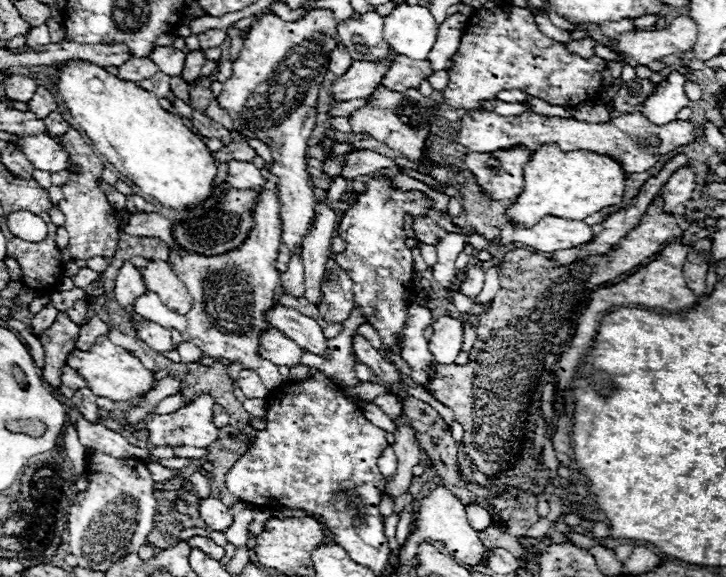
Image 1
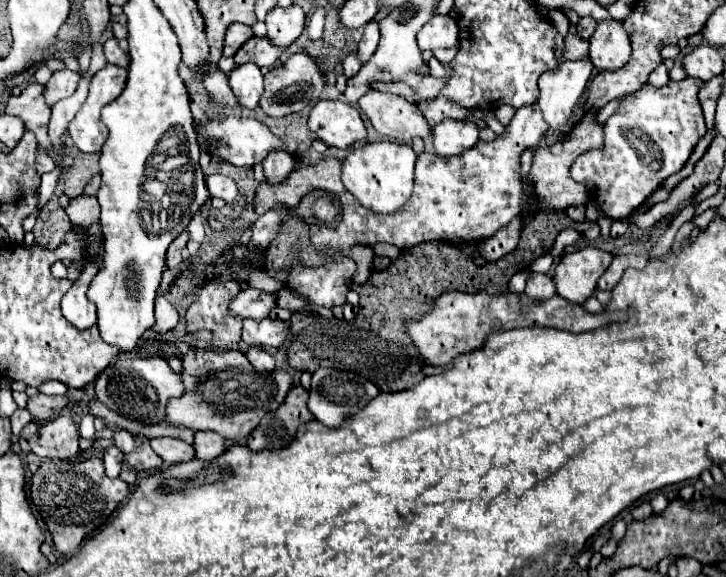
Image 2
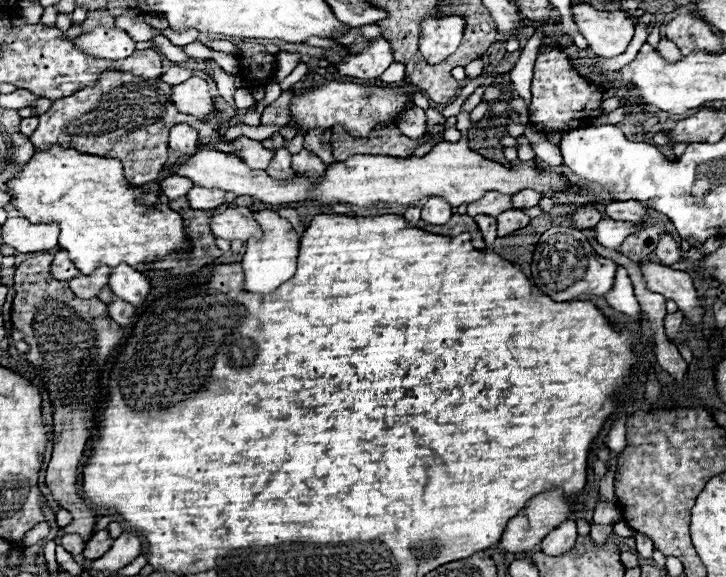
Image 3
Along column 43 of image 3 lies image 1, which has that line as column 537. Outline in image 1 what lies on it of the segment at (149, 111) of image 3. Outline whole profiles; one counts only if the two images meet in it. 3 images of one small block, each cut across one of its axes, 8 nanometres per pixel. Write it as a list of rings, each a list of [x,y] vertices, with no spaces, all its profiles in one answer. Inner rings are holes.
[[[468,112],[460,120],[460,144],[464,144],[472,152],[494,152],[500,148],[510,148],[514,144],[522,144],[532,152],[544,144],[558,144],[562,150],[588,150],[598,154],[610,154],[622,162],[628,174],[644,172],[658,162],[660,156],[696,142],[696,128],[690,120],[674,120],[664,126],[652,124],[642,112],[624,114],[612,118],[606,124],[586,124],[574,118],[546,118],[538,114],[522,114],[522,116],[498,116],[494,112]]]

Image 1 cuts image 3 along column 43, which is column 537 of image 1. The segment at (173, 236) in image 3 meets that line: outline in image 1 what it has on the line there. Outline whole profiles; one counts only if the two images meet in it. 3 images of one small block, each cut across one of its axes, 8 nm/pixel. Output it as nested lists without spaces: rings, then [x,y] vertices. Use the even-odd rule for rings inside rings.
[[[546,144],[532,154],[530,162],[524,168],[524,190],[522,196],[508,208],[512,222],[522,222],[534,226],[544,216],[558,216],[568,220],[584,220],[586,216],[618,204],[624,196],[626,172],[620,162],[610,156],[594,152],[562,152],[558,144]]]

